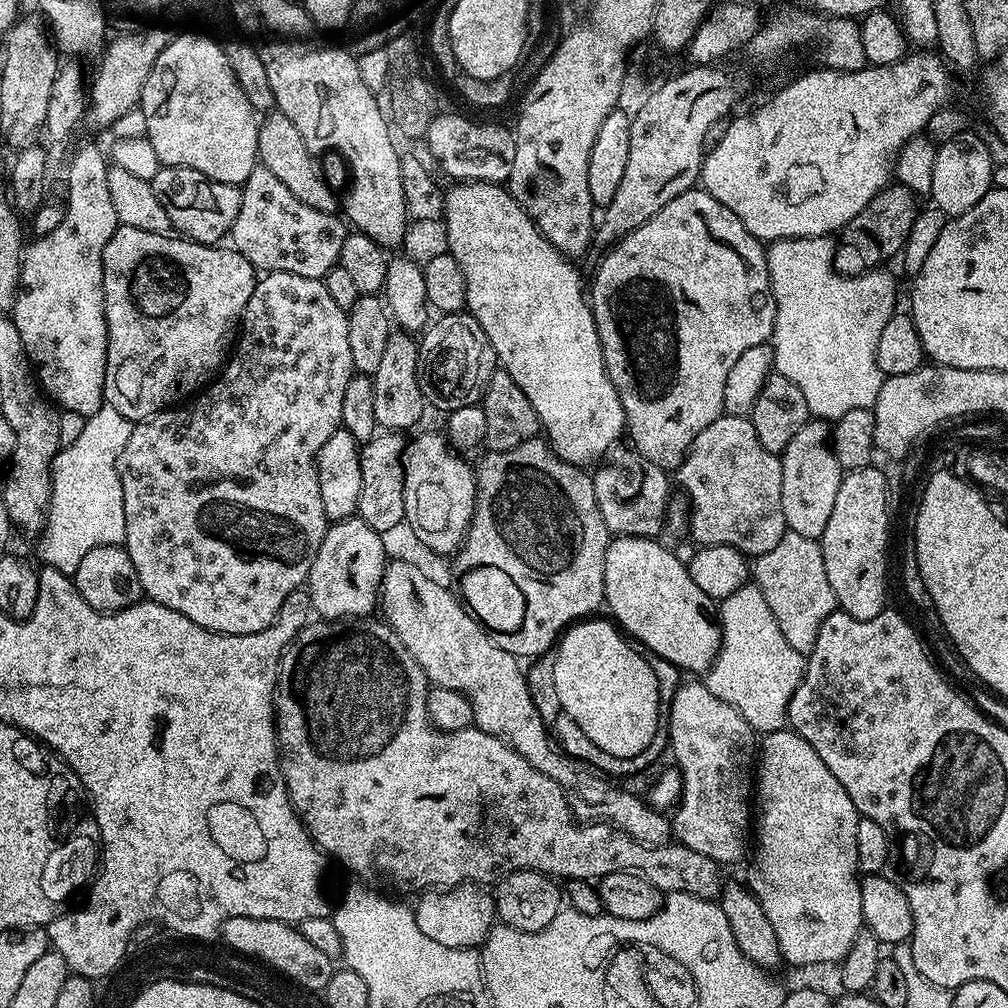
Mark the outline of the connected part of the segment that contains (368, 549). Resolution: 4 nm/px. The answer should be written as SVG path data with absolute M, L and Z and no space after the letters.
M359 515L329 523L306 581L306 591L317 617L326 620L364 618L371 613L368 612L371 608L377 607L380 579L384 576L386 563L384 540L385 537L366 526Z

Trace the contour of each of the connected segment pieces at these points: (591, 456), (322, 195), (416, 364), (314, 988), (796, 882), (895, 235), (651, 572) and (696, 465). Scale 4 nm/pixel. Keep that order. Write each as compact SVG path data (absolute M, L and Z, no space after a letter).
M460 182L452 187L456 188L447 189L444 198L442 221L448 235L448 251L462 266L462 278L466 278L467 311L490 338L499 367L506 369L510 378L518 382L518 390L530 398L548 445L567 464L599 465L608 443L615 436L623 437L626 425L618 390L614 390L606 374L585 281L580 281L580 272L572 265L575 263L540 233L507 187L475 182Z
M273 110L259 121L256 154L259 163L270 170L270 174L274 174L274 178L278 178L278 182L282 182L282 186L286 186L286 190L298 198L298 202L306 202L306 206L314 206L314 210L331 213L337 211L338 196L336 200L335 194L328 189L324 172L316 161L319 159L308 149L306 142L302 142L302 134L298 134L294 122L290 122L286 114Z
M396 330L389 335L382 363L374 374L374 418L381 429L403 433L420 420L426 401L420 389L420 349L409 333Z
M241 916L230 918L222 929L222 940L233 952L275 968L277 972L290 977L295 984L301 984L303 988L317 994L323 993L334 971L333 957L322 954L318 946L310 946L306 937L300 935L299 927L277 920L255 920Z
M787 727L779 728L776 732L769 732L759 741L758 763L754 768L754 808L758 813L758 823L754 828L754 855L751 857L752 865L748 868L747 887L751 888L753 894L758 898L762 910L766 910L766 918L770 918L770 926L774 926L774 934L778 936L778 946L780 955L785 961L792 964L832 964L839 965L844 955L854 946L854 938L864 928L862 918L862 894L860 893L860 880L858 879L858 869L856 859L858 858L858 822L862 818L856 811L854 802L850 802L850 794L846 794L846 789L842 787L842 782L830 774L826 762L814 754L814 746L806 742L796 732Z
M899 182L889 183L883 188L839 233L838 247L835 249L835 265L844 274L856 274L861 270L875 269L883 265L883 260L891 256L899 257L907 236L914 226L918 213L917 197L906 185Z
M646 536L609 539L604 571L604 604L612 611L611 619L637 645L655 656L666 658L666 662L685 673L707 673L720 649L721 631L714 602L694 586L688 565L677 558L671 547L663 548L660 542Z
M725 414L719 416L714 422L710 422L710 426L706 426L706 430L702 430L702 434L698 434L698 438L694 438L694 442L689 446L688 452L684 455L684 460L678 469L678 475L680 475L680 484L684 487L683 495L690 505L690 533L692 532L693 536L691 539L697 545L721 544L722 546L732 546L749 558L757 558L766 554L767 551L773 550L774 546L783 538L786 529L784 515L782 514L782 466L780 465L780 458L777 453L766 450L766 446L762 446L762 442L758 442L758 434L747 415L732 416Z

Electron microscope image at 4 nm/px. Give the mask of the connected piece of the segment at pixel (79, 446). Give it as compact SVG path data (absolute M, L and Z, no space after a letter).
M99 408L85 419L82 435L70 442L70 446L61 448L52 459L52 493L44 531L38 536L40 556L51 571L75 574L78 562L82 562L90 550L111 544L123 545L126 510L116 460L133 427L133 421L126 419L116 408Z

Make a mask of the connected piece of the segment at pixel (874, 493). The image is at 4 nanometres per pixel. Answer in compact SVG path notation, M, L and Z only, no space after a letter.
M878 466L845 471L830 522L819 538L826 576L839 611L869 620L885 611L884 587L888 584L888 483Z

